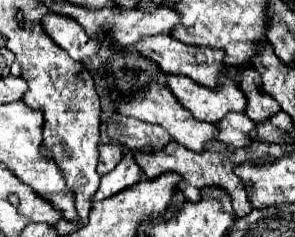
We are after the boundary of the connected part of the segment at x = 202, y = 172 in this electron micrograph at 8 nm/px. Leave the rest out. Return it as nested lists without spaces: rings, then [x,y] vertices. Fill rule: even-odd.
[[[171,141],[167,143],[167,147],[159,149],[159,151],[151,151],[151,153],[135,153],[135,159],[137,159],[137,165],[143,169],[143,173],[147,175],[147,179],[157,179],[159,175],[163,173],[177,173],[181,175],[181,181],[177,183],[177,189],[183,191],[185,199],[187,201],[199,201],[201,199],[201,189],[207,187],[207,185],[215,185],[215,187],[225,187],[225,191],[231,195],[233,199],[233,209],[239,217],[245,217],[251,213],[251,205],[247,201],[247,193],[245,193],[245,187],[241,183],[241,179],[233,173],[233,163],[231,159],[225,155],[225,151],[221,147],[217,147],[217,143],[207,143],[205,145],[205,151],[201,153],[195,153],[195,151],[189,151],[187,147],[181,147],[179,143]]]

